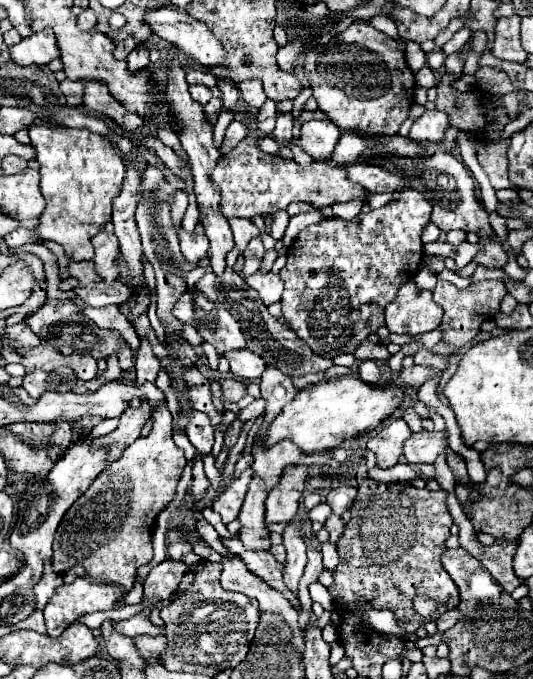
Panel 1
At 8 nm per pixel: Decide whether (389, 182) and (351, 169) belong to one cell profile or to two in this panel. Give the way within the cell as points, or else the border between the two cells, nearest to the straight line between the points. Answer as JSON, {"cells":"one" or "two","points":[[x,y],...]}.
{"cells":"one","points":[[376,180]]}

